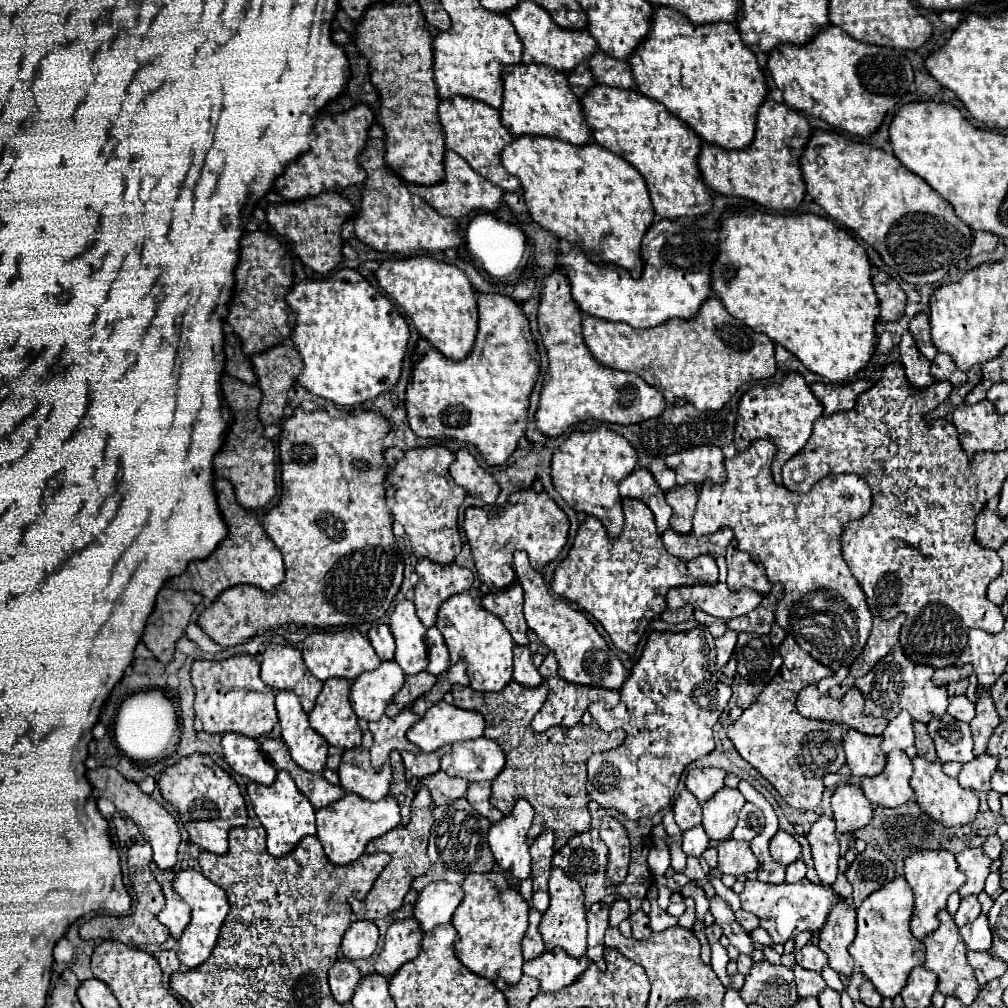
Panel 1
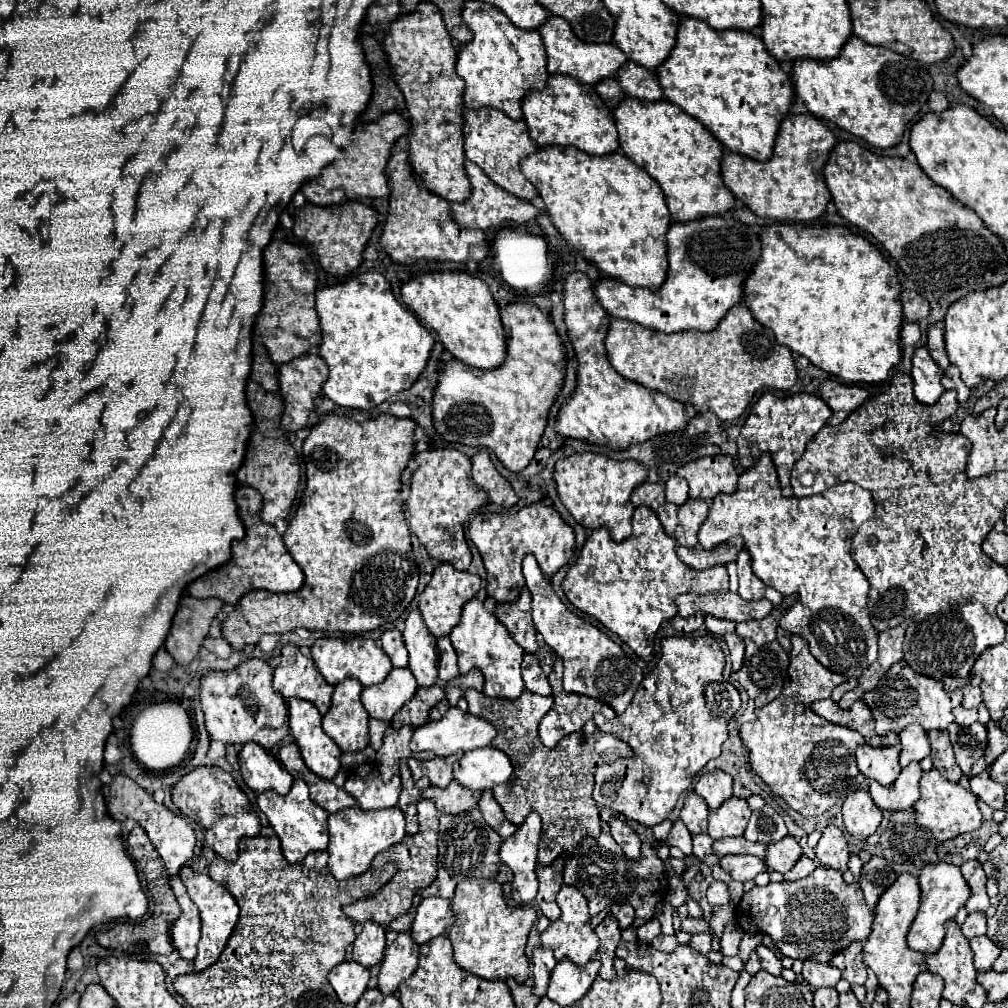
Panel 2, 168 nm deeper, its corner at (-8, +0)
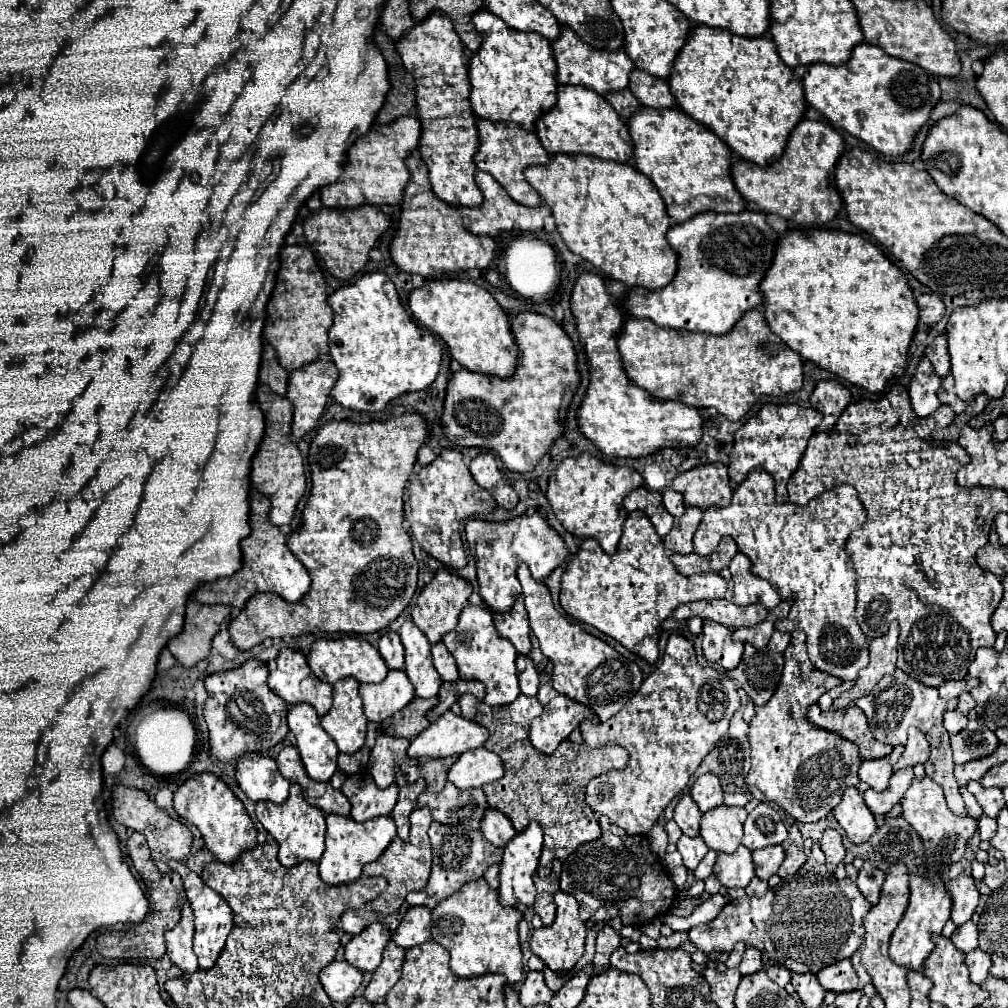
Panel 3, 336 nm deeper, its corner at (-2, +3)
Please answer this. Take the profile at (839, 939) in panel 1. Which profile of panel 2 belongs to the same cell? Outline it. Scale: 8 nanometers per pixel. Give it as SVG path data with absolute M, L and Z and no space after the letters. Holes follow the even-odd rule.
M861 941L859 943L851 943L849 947L845 947L843 951L839 951L829 961L837 969L841 969L843 979L847 979L851 985L855 985L855 983L863 985L865 979L867 979L867 971L865 971L863 959L861 959L861 949L863 949L863 943Z

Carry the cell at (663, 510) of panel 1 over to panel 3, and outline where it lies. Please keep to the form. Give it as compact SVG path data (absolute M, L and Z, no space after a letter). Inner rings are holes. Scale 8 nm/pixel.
M641 486L641 488L633 490L633 492L625 498L623 506L625 506L627 512L635 512L635 510L645 512L647 518L651 520L651 524L655 526L655 530L657 530L657 534L659 534L661 538L665 538L665 536L669 534L669 530L673 528L675 518L669 516L669 512L665 510L659 492L651 492L651 490L647 490L647 488Z

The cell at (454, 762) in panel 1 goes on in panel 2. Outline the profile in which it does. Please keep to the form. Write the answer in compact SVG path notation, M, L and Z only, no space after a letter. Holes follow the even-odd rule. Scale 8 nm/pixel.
M491 745L463 753L453 765L453 777L471 791L493 789L495 785L507 783L511 773L513 765L509 757Z

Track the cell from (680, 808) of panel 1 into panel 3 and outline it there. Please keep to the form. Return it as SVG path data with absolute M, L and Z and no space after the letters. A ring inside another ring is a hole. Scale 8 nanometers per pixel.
M685 794L673 812L673 820L677 822L677 826L683 830L683 834L687 836L699 836L699 822L701 822L701 810L697 808L697 804L693 802L693 798L689 794Z

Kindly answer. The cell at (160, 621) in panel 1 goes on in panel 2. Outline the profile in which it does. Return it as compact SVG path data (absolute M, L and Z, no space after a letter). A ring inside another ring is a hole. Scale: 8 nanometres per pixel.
M191 595L181 597L171 631L165 639L165 649L179 665L189 665L199 653L199 647L209 633L211 621L221 611L221 607L221 599L197 599Z

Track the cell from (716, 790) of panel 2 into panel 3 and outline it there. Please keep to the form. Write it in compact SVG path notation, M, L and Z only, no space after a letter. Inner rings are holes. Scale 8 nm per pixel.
M713 774L699 776L691 788L691 798L695 800L695 804L699 806L701 812L721 806L723 804L723 790L721 790L719 778Z

